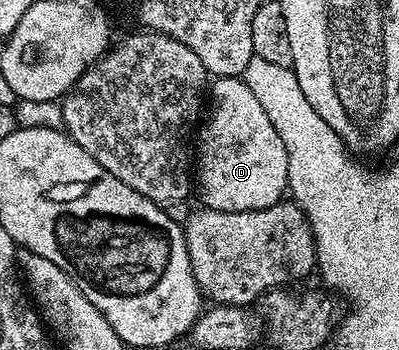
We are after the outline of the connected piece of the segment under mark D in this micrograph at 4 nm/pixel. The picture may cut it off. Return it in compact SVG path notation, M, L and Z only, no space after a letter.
M240 77L217 78L210 87L210 107L211 103L212 112L210 112L209 115L207 112L206 118L199 128L198 138L194 143L194 183L198 188L198 195L200 191L201 200L199 202L203 204L203 206L214 209L215 211L264 211L270 205L281 202L288 191L286 145L282 145L282 137L278 137L278 129L274 129L274 125L270 125L270 117L266 117L266 112L262 110L262 104L258 102L258 97L254 97L254 93L250 93L250 85L246 85L243 78Z

